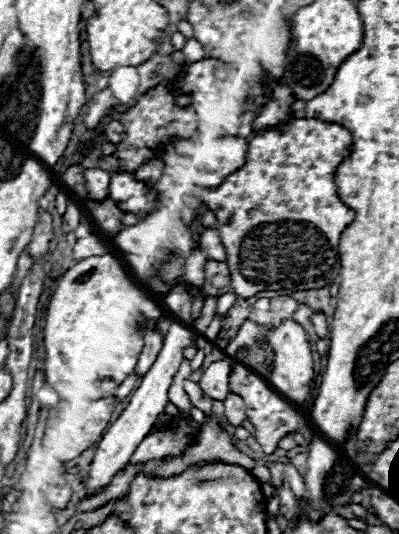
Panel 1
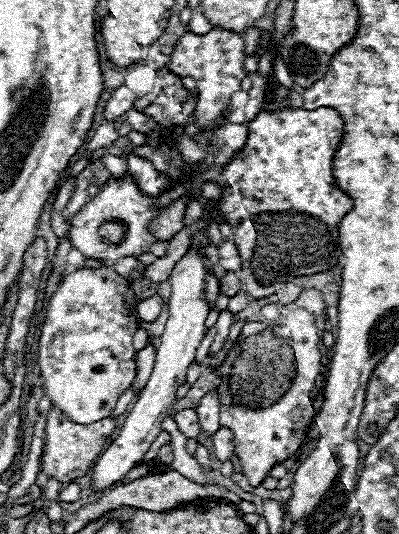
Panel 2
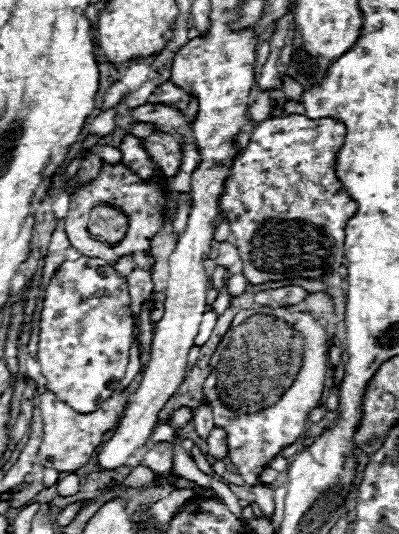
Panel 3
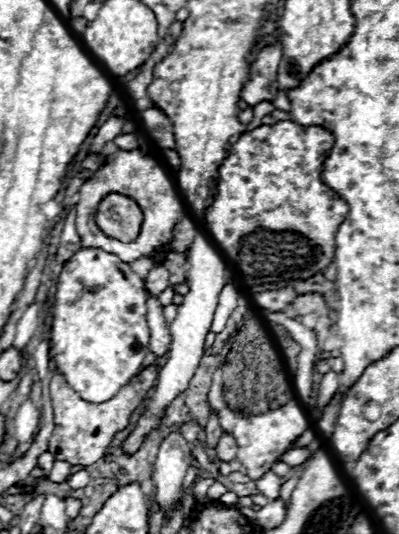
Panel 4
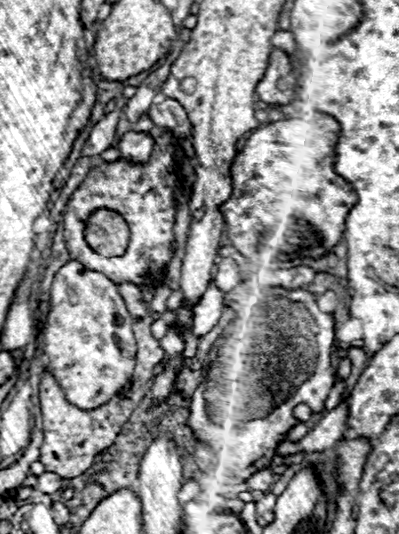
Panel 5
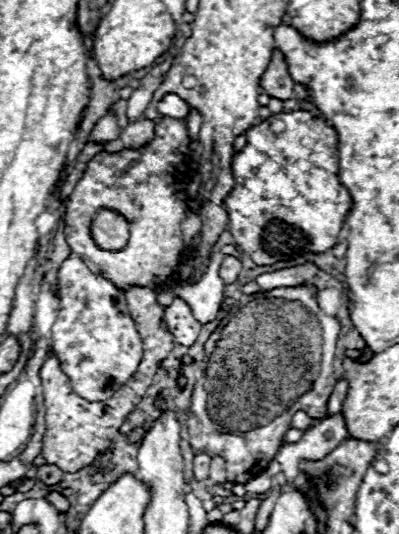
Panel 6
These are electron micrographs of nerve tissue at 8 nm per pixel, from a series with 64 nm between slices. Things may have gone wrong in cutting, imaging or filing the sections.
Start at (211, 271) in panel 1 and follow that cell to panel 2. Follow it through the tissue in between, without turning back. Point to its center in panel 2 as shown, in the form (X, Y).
(229, 286)

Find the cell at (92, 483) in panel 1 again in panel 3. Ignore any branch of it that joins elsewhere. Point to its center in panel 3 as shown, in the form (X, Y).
(219, 67)

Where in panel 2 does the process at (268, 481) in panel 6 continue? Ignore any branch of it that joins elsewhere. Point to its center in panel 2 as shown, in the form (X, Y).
(273, 516)

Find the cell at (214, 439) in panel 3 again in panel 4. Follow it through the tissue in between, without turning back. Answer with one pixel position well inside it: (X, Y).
(226, 448)

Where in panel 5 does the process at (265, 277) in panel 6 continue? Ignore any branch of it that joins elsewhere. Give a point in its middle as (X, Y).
(295, 279)

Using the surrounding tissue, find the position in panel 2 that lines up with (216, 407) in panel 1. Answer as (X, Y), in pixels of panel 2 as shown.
(207, 433)

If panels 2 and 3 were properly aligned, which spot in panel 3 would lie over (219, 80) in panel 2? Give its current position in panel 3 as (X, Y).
(223, 88)

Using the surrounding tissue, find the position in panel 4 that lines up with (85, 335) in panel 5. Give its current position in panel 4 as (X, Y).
(98, 321)

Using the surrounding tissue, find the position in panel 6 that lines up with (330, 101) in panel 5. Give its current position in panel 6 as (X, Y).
(330, 107)

